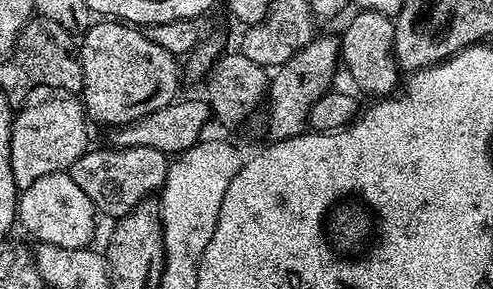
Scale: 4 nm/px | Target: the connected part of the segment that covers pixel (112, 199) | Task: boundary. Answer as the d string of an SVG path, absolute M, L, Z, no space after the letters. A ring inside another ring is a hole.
M118 145L118 150L96 150L90 148L74 160L68 174L90 197L96 209L103 215L120 216L133 210L140 202L146 201L152 192L160 191L165 185L165 173L169 170L169 162L156 145L126 146Z

